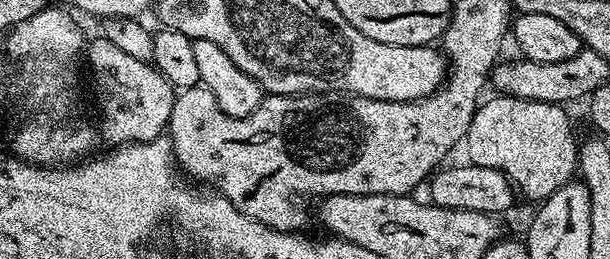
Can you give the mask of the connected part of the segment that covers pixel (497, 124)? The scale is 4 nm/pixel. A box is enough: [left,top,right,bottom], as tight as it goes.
[464,94,579,202]

